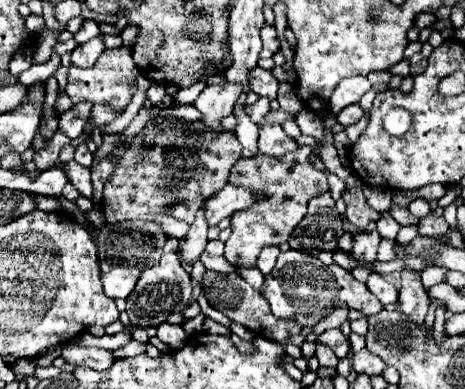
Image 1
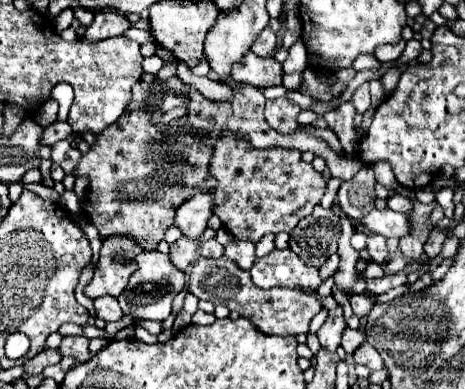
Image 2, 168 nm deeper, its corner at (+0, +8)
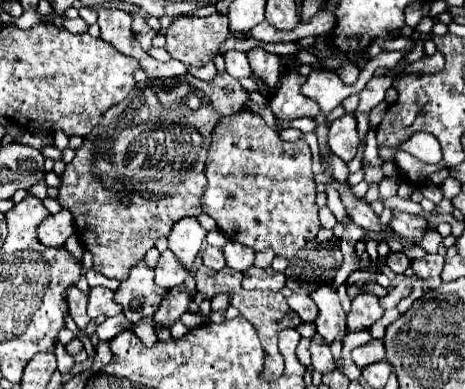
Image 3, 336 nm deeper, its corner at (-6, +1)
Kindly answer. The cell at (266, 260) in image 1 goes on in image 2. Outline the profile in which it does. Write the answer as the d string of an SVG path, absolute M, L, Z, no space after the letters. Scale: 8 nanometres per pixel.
M267 234L267 236L263 236L257 244L255 244L255 252L257 252L257 256L261 258L261 256L265 256L265 254L269 254L273 248L275 248L275 244L273 244L273 234Z

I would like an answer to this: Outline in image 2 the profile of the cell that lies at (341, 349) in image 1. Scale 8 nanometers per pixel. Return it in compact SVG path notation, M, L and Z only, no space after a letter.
M345 328L345 332L343 332L343 342L341 342L341 346L343 346L343 350L347 352L347 354L353 354L361 344L365 342L365 332L361 332L361 330L351 330L351 328Z

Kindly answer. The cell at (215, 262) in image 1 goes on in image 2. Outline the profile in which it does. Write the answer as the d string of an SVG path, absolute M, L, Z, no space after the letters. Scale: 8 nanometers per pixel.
M211 238L207 242L201 242L201 254L207 256L207 258L221 258L223 256L223 246L215 238Z

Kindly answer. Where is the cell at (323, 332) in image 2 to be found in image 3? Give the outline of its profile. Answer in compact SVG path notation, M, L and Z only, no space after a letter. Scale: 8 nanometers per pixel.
M331 283L321 285L317 291L311 293L313 301L319 307L317 317L317 331L325 339L325 343L343 341L347 335L347 315L339 303L337 291L331 287Z

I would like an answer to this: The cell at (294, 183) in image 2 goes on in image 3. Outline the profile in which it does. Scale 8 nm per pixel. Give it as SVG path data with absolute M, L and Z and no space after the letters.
M243 111L239 115L233 115L231 119L227 119L227 123L219 123L219 127L215 127L215 135L213 135L213 141L211 141L211 147L209 147L209 155L207 155L207 167L205 167L205 173L207 173L207 191L203 195L203 211L207 215L211 215L215 221L217 221L217 227L227 235L229 241L237 241L237 243L243 243L255 251L263 251L263 249L273 249L275 255L281 255L281 257L287 257L291 259L301 247L305 247L305 243L309 239L313 239L319 231L319 217L317 217L317 205L315 205L315 195L317 195L317 185L315 185L315 179L313 179L313 171L311 171L311 149L305 141L297 141L297 143L289 143L289 141L283 141L279 137L277 131L273 131L271 127L267 127L267 123L257 115L257 113L251 113L251 111Z

